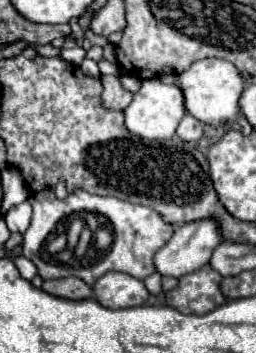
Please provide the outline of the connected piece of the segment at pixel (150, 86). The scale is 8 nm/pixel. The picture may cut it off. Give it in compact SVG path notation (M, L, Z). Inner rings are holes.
M158 78L144 80L142 88L134 94L134 100L124 110L126 116L126 128L140 138L148 140L168 140L174 136L178 122L184 118L184 98L182 90L176 84L162 84Z

